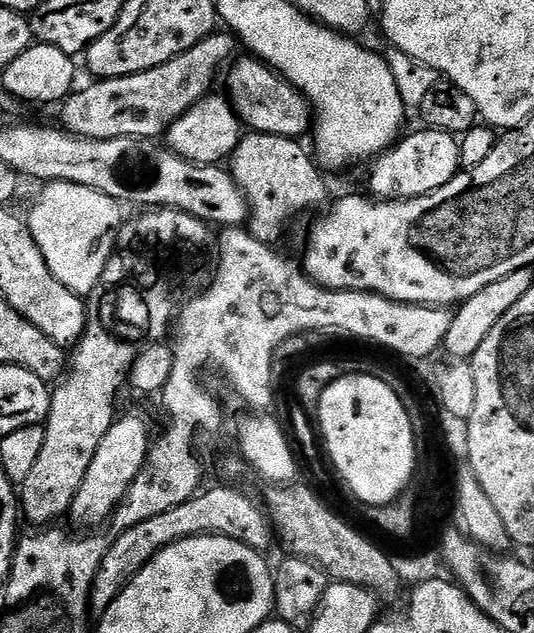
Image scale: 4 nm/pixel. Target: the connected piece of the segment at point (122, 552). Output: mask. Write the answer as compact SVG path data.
M223 486L227 488L211 488L200 491L192 500L181 502L181 506L173 506L173 510L165 510L165 514L156 514L146 522L137 522L137 526L129 526L111 540L105 558L101 558L101 570L97 570L97 578L93 578L90 611L101 614L117 602L121 590L133 582L133 578L161 550L194 536L224 536L233 538L254 552L266 553L266 548L273 544L273 529L266 511L251 496L246 496L239 486Z

